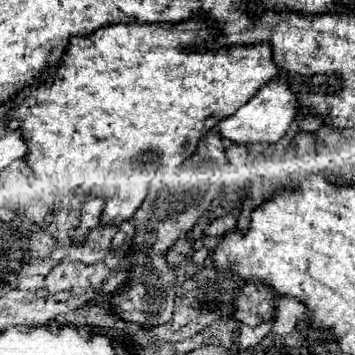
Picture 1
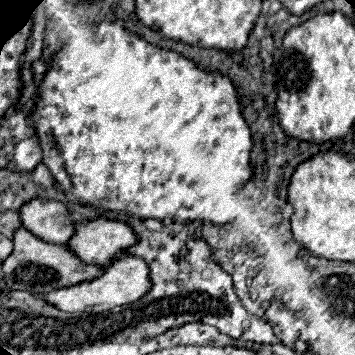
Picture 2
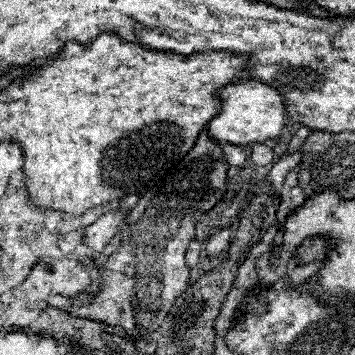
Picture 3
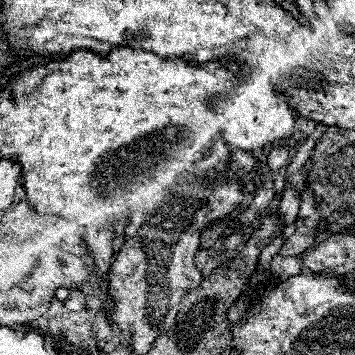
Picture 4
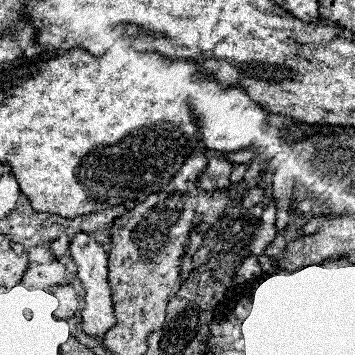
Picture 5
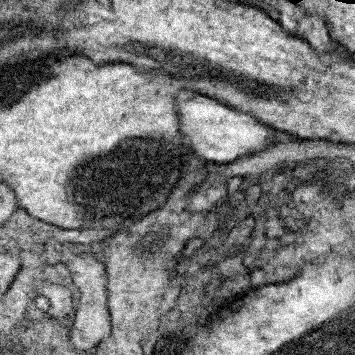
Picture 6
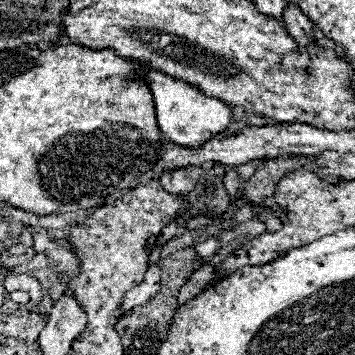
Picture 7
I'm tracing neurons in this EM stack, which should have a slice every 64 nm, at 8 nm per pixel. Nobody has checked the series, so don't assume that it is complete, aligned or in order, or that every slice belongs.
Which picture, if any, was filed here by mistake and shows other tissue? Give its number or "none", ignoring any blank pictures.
2

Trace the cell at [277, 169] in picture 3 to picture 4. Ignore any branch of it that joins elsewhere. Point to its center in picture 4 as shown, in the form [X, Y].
[290, 206]

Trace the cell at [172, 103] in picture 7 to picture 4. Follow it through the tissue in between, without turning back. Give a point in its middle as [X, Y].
[259, 114]

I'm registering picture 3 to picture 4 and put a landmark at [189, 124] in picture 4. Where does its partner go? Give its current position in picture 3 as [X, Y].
[172, 113]

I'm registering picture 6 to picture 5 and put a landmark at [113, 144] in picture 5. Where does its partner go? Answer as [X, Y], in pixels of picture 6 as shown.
[107, 157]

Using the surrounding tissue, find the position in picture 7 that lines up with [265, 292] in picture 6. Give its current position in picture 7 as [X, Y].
[250, 273]

